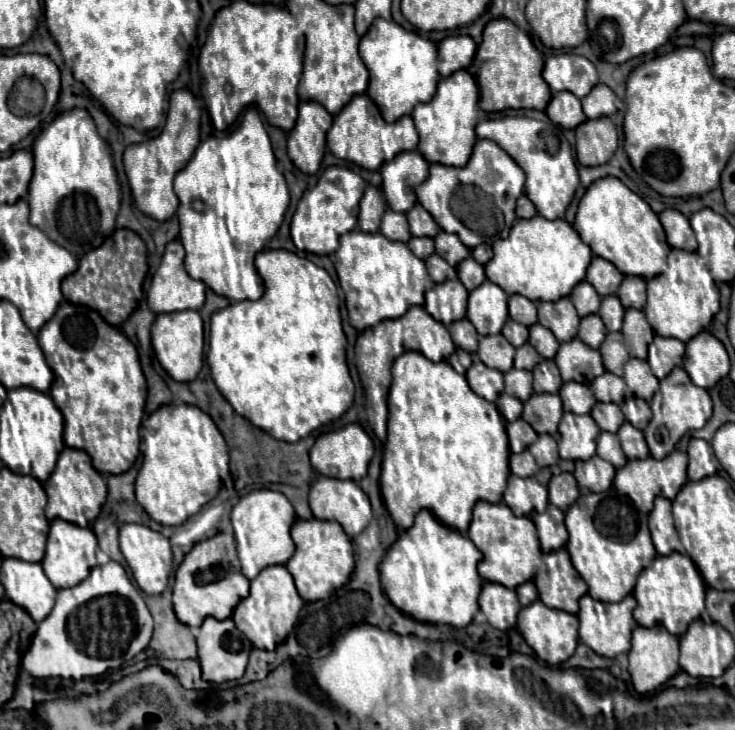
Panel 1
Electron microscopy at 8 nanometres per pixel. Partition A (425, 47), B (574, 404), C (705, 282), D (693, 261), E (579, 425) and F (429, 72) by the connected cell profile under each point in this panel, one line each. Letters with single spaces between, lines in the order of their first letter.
A F
B
C D
E

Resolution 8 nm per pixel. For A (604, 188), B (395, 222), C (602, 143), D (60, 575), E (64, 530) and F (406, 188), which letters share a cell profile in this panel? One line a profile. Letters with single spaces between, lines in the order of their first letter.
A
B
C
D E
F

